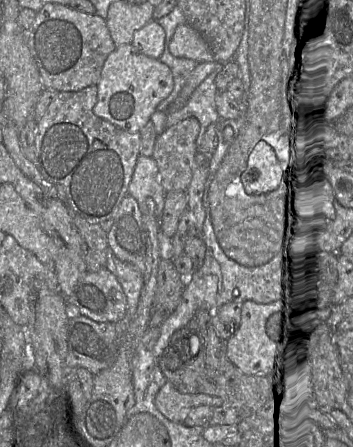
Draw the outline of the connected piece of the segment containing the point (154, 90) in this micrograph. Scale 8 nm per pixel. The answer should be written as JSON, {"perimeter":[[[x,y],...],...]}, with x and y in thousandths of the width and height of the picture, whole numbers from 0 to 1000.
{"perimeter":[[[374,98],[340,101],[295,141],[263,248],[346,291],[391,298],[428,271],[445,237],[479,215],[490,197],[493,172],[476,145],[402,121]]]}

